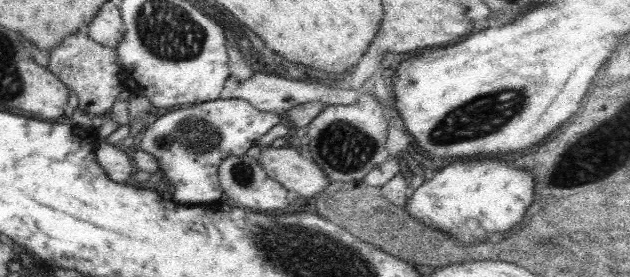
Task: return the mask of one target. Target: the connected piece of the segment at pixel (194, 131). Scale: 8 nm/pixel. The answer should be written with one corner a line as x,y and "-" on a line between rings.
220,99
203,101
189,108
179,108
167,112
156,118
150,124
140,141
140,149
153,155
157,160
157,166
163,171
168,182
174,185
175,190
171,196
172,201
180,205
198,205
216,201
218,197
224,200
223,191
217,178
218,164
227,155
242,155
247,149
255,145
262,135
278,123
280,119
274,112
257,110
243,99

